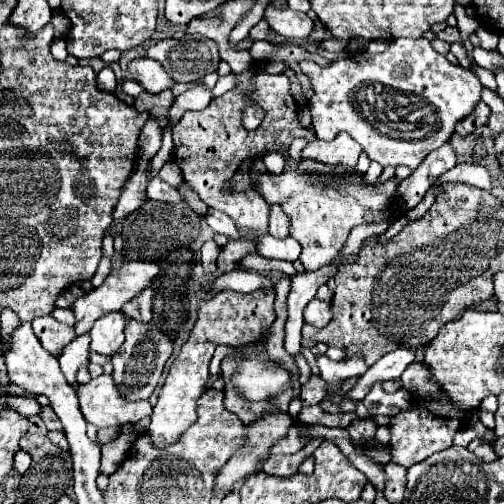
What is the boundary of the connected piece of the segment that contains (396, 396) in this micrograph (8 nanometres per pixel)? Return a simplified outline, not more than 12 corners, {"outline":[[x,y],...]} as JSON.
{"outline":[[380,384],[364,398],[372,416],[394,416],[410,406],[406,390],[388,394]]}

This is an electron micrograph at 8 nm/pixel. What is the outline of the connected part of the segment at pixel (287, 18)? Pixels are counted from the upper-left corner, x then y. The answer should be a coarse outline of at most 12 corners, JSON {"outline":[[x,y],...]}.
{"outline":[[268,6],[264,18],[284,38],[308,40],[308,14]]}

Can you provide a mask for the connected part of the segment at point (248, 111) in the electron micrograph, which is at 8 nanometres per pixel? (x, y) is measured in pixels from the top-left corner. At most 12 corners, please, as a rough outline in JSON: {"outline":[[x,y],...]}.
{"outline":[[248,104],[242,112],[242,126],[252,132],[260,126],[264,110]]}

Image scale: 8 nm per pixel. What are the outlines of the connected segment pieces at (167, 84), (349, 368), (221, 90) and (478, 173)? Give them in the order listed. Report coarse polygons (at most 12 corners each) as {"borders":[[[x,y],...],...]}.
{"borders":[[[134,60],[130,76],[150,94],[176,82],[156,60]],[[318,354],[316,364],[328,384],[366,372],[362,356],[332,362]],[[234,74],[218,78],[212,96],[220,98],[234,86]],[[456,164],[432,185],[466,182],[492,190],[490,174],[482,164]]]}

